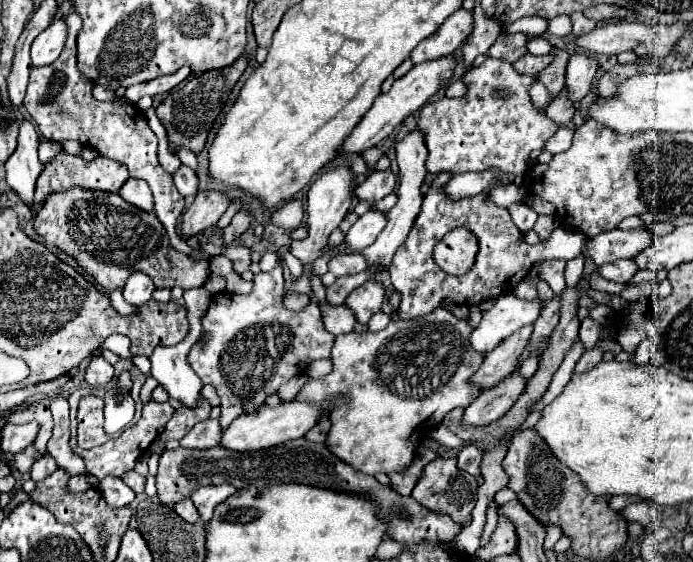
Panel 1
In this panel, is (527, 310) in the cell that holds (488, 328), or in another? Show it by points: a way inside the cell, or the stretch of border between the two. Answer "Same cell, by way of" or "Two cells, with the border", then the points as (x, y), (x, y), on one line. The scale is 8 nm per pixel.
Same cell, by way of (496, 323)

